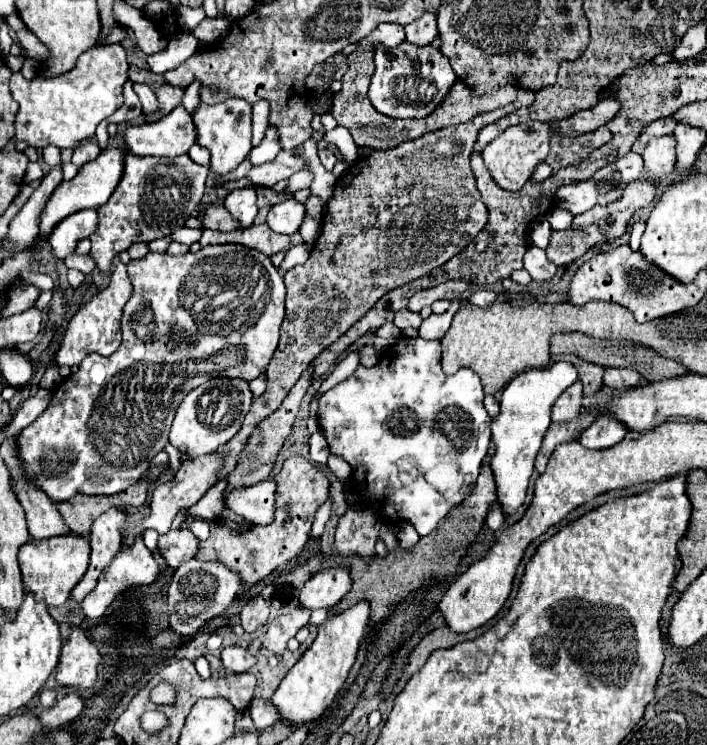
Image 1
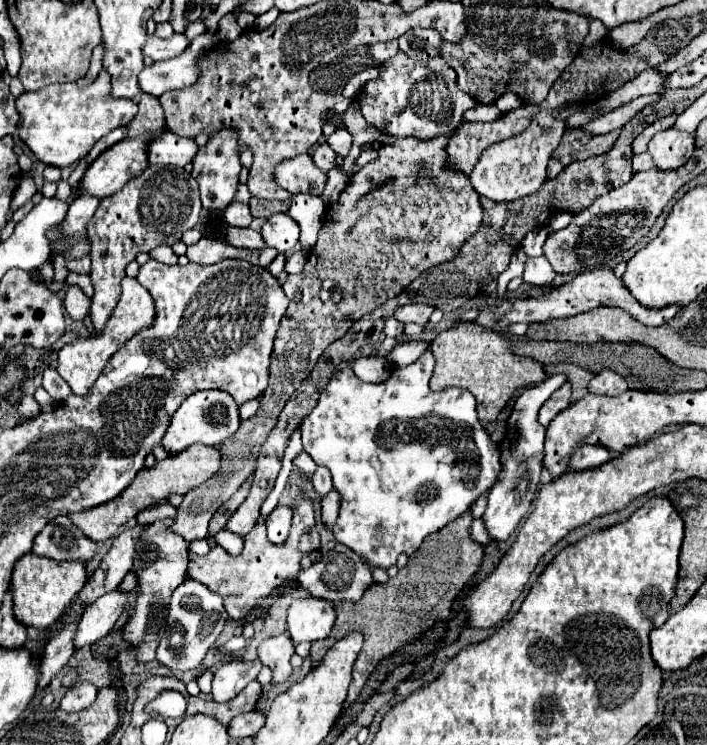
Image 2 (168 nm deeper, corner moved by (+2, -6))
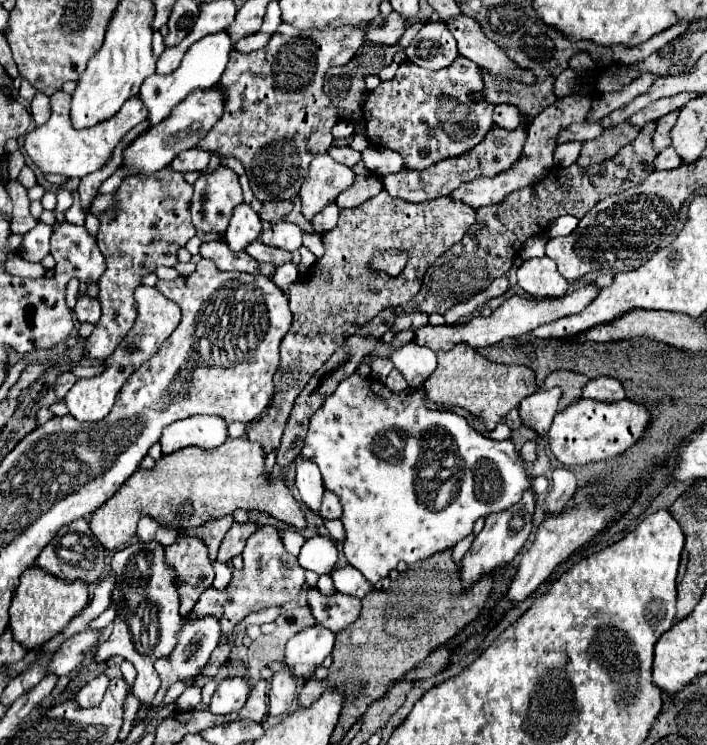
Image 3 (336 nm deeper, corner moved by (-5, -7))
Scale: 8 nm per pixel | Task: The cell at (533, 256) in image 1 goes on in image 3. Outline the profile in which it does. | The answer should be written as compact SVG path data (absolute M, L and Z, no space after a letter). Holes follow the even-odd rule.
M547 256L525 260L517 270L517 280L517 284L535 298L565 296L569 290L569 282L557 272L557 264Z

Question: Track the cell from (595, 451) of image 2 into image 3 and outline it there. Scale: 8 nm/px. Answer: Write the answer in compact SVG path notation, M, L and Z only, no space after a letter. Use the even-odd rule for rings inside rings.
M567 468L555 470L553 472L553 488L543 506L545 514L559 512L569 502L569 498L575 494L575 490L577 490L577 478L573 476L573 472Z

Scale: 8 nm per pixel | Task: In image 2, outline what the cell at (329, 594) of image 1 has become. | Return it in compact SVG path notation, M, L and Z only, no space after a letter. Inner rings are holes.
M296 599L288 609L288 635L298 643L314 643L326 639L334 625L336 611L326 599Z

